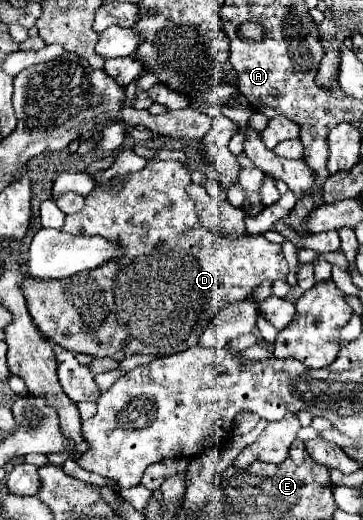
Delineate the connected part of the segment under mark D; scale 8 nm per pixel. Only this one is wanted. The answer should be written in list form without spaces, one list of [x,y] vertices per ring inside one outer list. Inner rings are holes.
[[[150,160],[140,172],[118,174],[108,186],[92,190],[86,196],[86,206],[80,212],[66,216],[62,232],[102,236],[118,244],[122,256],[72,278],[35,280],[26,276],[22,294],[26,294],[30,316],[42,336],[64,350],[84,352],[94,358],[112,358],[116,362],[136,354],[164,358],[198,346],[202,332],[226,304],[248,298],[266,280],[274,282],[286,278],[288,262],[280,244],[272,244],[264,236],[234,238],[202,226],[196,202],[188,194],[190,184],[190,170],[186,170],[184,164],[174,160]]]

